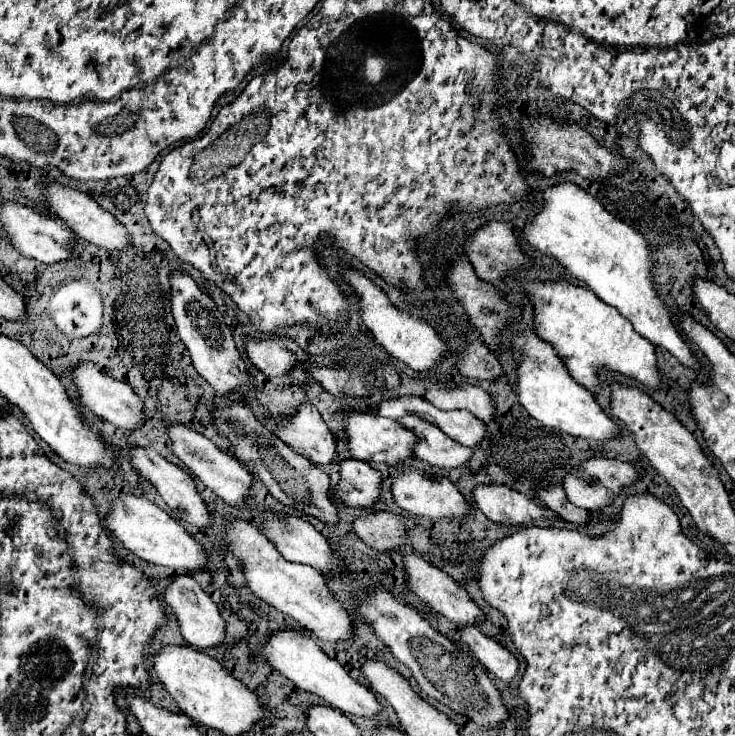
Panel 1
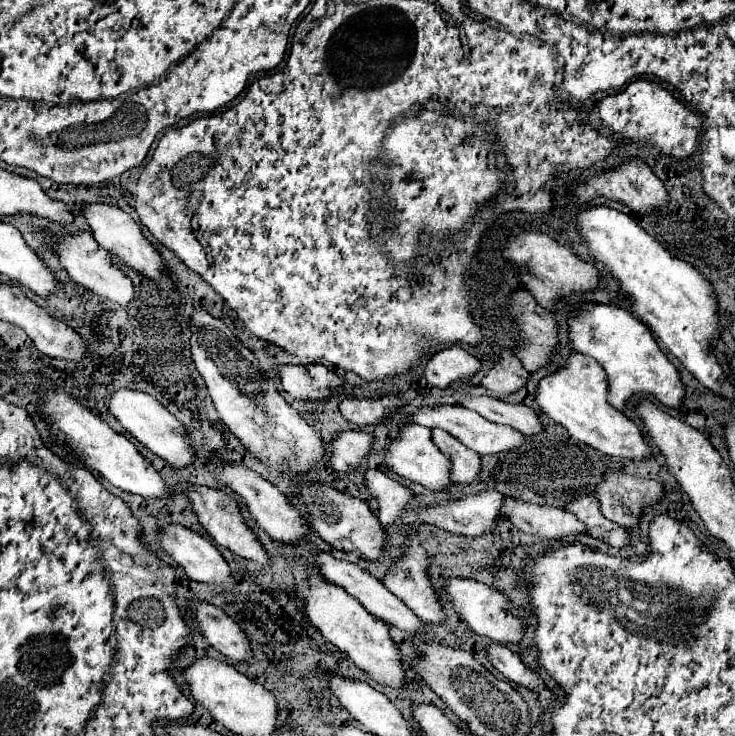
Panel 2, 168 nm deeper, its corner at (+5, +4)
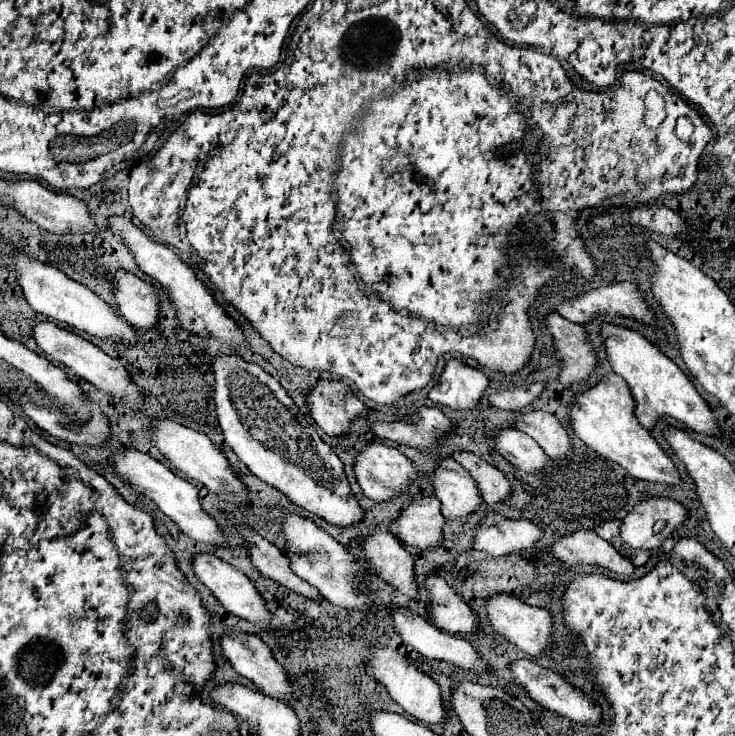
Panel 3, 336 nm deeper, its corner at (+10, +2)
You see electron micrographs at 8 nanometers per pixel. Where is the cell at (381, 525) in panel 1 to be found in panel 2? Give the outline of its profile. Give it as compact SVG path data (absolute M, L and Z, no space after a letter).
M410 533L408 539L410 539L410 543L408 543L410 553L396 561L396 567L384 577L382 583L386 585L388 591L392 591L394 595L398 595L410 609L414 609L414 613L416 613L422 621L426 621L426 623L444 623L446 615L444 615L442 603L438 601L436 591L432 589L432 583L430 583L430 577L428 577L428 565L430 565L428 555L426 555L422 543L418 541L418 537L416 537L414 533Z

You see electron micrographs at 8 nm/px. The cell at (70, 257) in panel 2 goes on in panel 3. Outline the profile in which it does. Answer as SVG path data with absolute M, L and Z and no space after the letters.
M119 269L111 273L111 285L121 317L125 317L137 329L151 329L157 325L159 297L151 283L125 269Z

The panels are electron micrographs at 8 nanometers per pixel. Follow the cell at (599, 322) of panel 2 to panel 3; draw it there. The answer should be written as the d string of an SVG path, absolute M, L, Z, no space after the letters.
M603 323L599 335L603 339L611 369L619 377L623 377L625 383L629 385L629 391L635 401L637 421L645 429L651 429L659 417L669 415L669 417L685 423L689 429L693 429L697 433L707 433L707 435L719 433L719 427L715 423L711 409L699 397L699 393L693 387L693 383L689 381L689 377L669 357L665 357L651 341L647 341L643 335L639 335L637 331L633 331L629 327L613 325L613 323Z

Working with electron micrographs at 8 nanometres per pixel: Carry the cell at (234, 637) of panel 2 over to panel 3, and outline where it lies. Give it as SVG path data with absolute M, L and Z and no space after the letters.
M231 631L231 633L227 633L227 637L225 637L225 635L221 637L221 651L223 651L225 659L233 665L233 669L235 669L239 675L251 679L265 695L275 697L275 699L279 699L279 701L291 699L293 689L291 689L291 685L289 685L289 681L287 681L285 669L275 663L269 647L267 647L257 635L245 633L245 631Z

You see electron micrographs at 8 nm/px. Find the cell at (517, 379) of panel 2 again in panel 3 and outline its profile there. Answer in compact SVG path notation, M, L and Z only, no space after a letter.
M533 383L527 389L515 387L507 391L495 391L489 395L489 403L499 409L521 409L521 407L527 407L541 391L543 391L541 383Z

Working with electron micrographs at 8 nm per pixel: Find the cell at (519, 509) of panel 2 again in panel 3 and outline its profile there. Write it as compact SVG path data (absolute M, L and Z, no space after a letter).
M573 531L553 537L551 553L567 565L601 565L617 575L629 575L633 563L595 531Z

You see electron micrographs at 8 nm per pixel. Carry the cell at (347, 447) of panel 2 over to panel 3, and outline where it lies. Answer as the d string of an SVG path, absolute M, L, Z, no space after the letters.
M373 441L373 443L367 443L357 455L355 455L355 463L353 463L353 473L355 473L355 479L359 483L359 487L363 489L365 497L369 499L375 499L375 501L387 501L391 499L397 491L405 489L407 485L413 483L415 475L417 475L417 469L411 465L411 461L399 453L395 447L389 447L385 443L379 443L379 441Z

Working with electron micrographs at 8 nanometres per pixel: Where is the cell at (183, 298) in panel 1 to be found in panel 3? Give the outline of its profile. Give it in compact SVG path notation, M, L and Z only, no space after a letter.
M235 353L213 357L211 373L215 377L213 401L223 437L253 475L285 493L295 505L333 525L353 525L363 519L363 509L343 475L343 463L321 441L315 427L275 377Z

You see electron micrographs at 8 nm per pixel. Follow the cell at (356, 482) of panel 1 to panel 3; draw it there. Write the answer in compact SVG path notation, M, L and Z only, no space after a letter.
M423 495L413 497L407 509L401 509L399 517L393 521L393 525L397 527L397 539L419 549L441 543L443 523L445 517L439 511L439 501L435 497Z

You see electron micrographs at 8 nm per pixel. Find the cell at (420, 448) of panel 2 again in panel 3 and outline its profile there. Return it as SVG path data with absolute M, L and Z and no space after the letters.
M445 457L429 475L435 497L441 501L441 513L447 519L465 517L481 505L469 473L453 459Z

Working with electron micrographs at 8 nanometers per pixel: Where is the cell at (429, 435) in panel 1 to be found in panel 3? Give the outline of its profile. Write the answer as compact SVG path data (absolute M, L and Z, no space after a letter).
M453 451L451 457L469 471L469 475L477 483L477 491L485 503L495 505L509 495L509 491L511 491L509 481L505 479L505 475L499 469L489 465L485 459L477 457L469 451Z

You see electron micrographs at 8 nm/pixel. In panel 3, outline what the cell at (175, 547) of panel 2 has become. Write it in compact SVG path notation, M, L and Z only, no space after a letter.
M197 553L193 555L193 571L195 571L195 577L221 601L221 605L241 617L241 619L247 619L249 623L261 627L261 629L267 629L269 625L269 611L265 611L265 603L261 601L261 597L257 595L257 589L255 585L245 577L245 573L241 573L239 569L235 569L233 565L221 561L219 557L211 555L211 553Z

